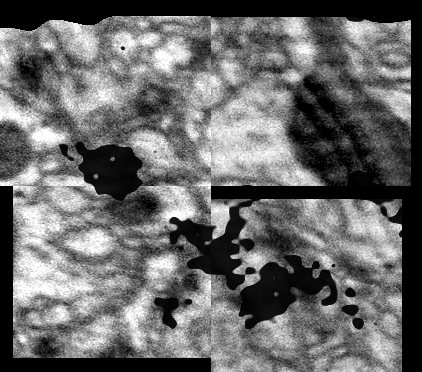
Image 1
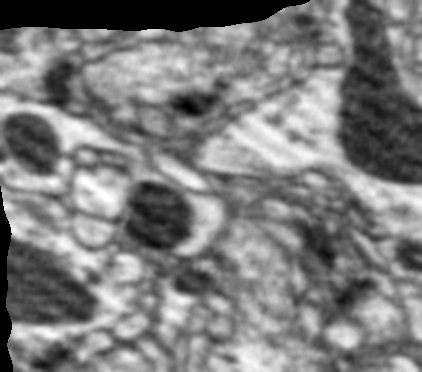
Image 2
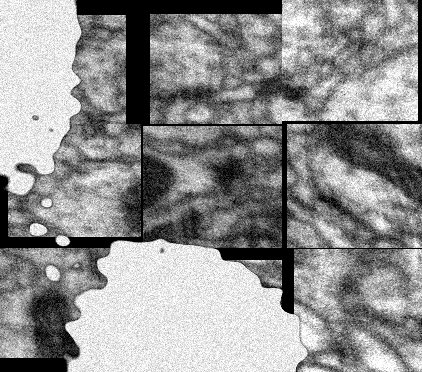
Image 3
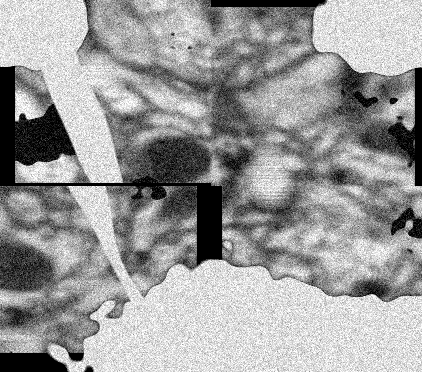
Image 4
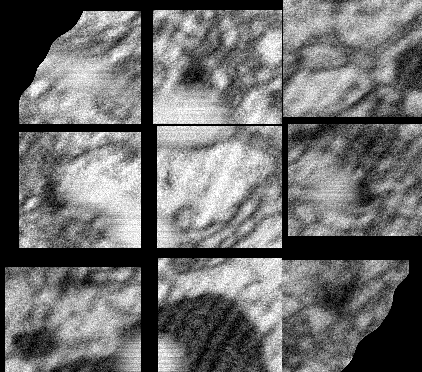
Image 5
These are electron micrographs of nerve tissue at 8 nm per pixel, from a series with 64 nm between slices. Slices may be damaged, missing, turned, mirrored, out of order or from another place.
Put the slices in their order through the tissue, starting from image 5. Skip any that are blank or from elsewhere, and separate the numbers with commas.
5, 1, 2, 3, 4

